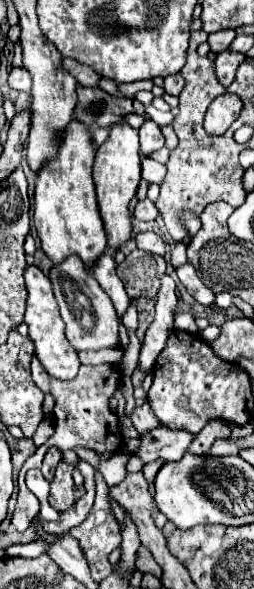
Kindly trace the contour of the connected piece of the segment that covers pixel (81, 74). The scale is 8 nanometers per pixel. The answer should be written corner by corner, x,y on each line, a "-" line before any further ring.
63,59
63,61
61,61
61,65
63,65
63,69
65,69
65,71
69,71
69,73
77,79
77,83
79,83
79,85
95,87
95,85
97,85
97,81
99,81
99,75
97,75
95,71
91,71
91,69
89,69
89,65
83,65
83,63
75,61
75,59

